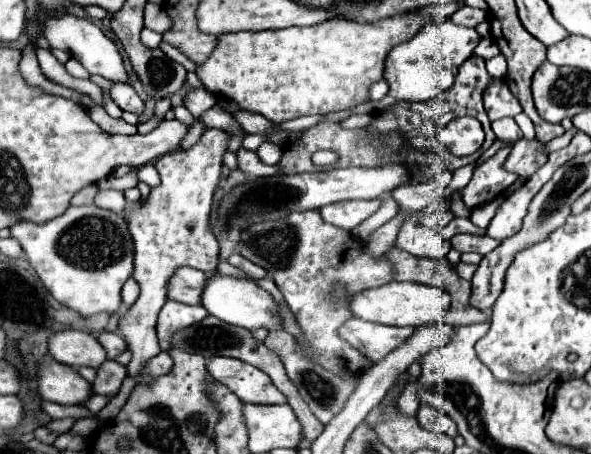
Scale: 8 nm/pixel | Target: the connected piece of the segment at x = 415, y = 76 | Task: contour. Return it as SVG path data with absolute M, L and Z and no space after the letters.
M431 21L427 27L423 27L413 39L397 45L391 49L385 61L385 81L389 83L389 93L380 101L367 101L363 105L357 105L353 109L331 112L325 117L324 123L340 123L342 120L354 114L372 113L377 109L387 109L401 101L429 101L439 91L449 89L457 69L465 59L473 55L473 49L479 45L481 35L475 29L459 27L453 23L437 23Z

